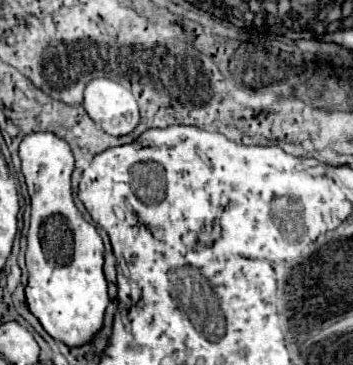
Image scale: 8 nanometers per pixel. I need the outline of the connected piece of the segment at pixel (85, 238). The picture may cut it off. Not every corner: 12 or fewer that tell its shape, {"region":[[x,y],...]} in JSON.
{"region":[[20,144],[32,200],[26,302],[80,346],[108,306],[102,238],[74,204],[74,156]]}

